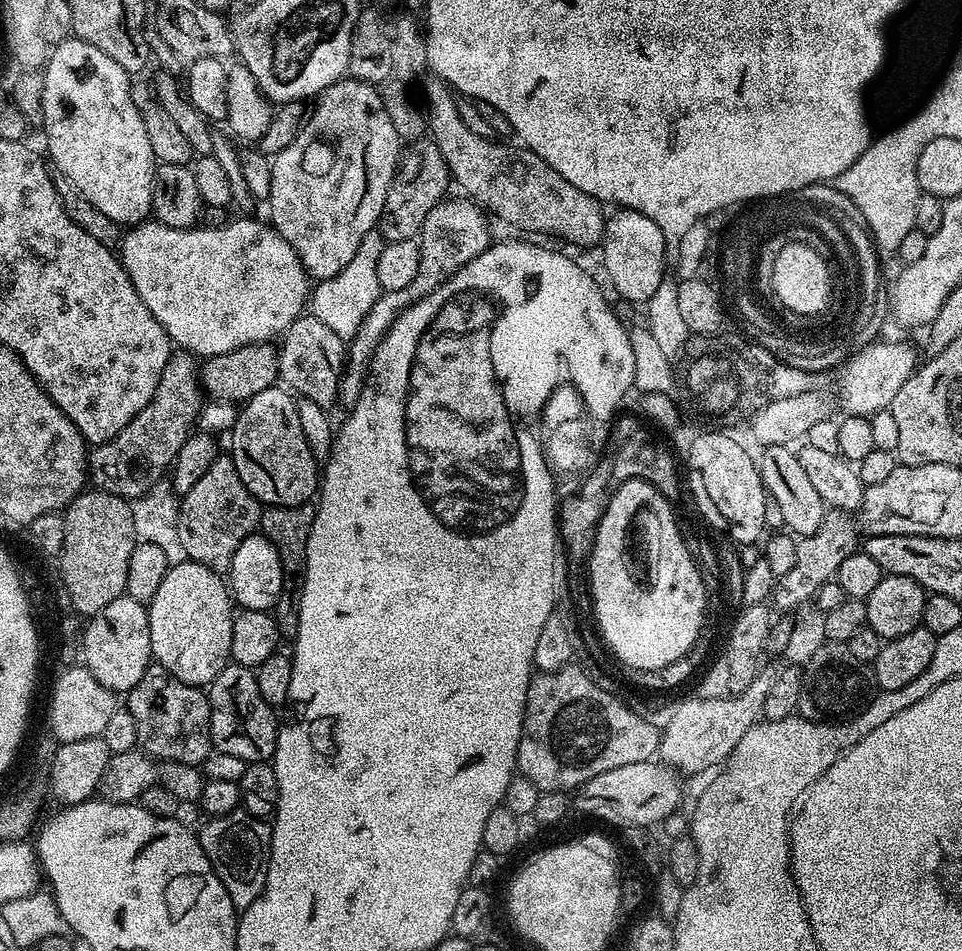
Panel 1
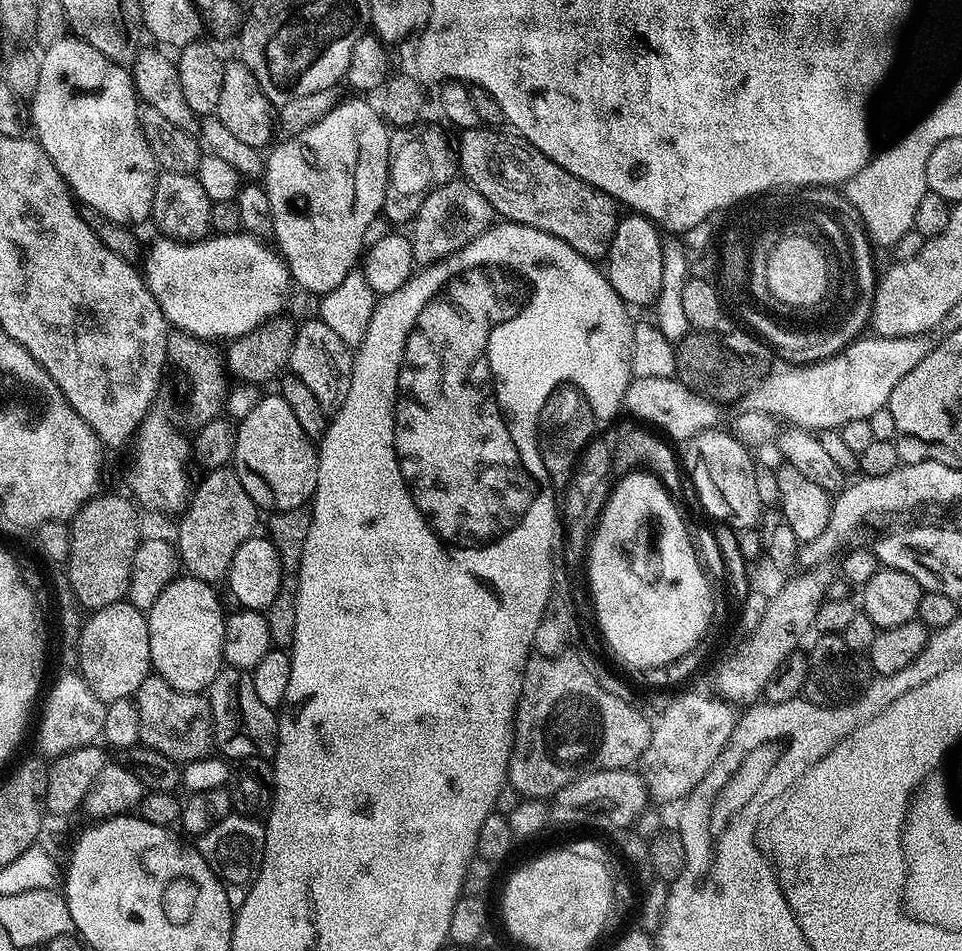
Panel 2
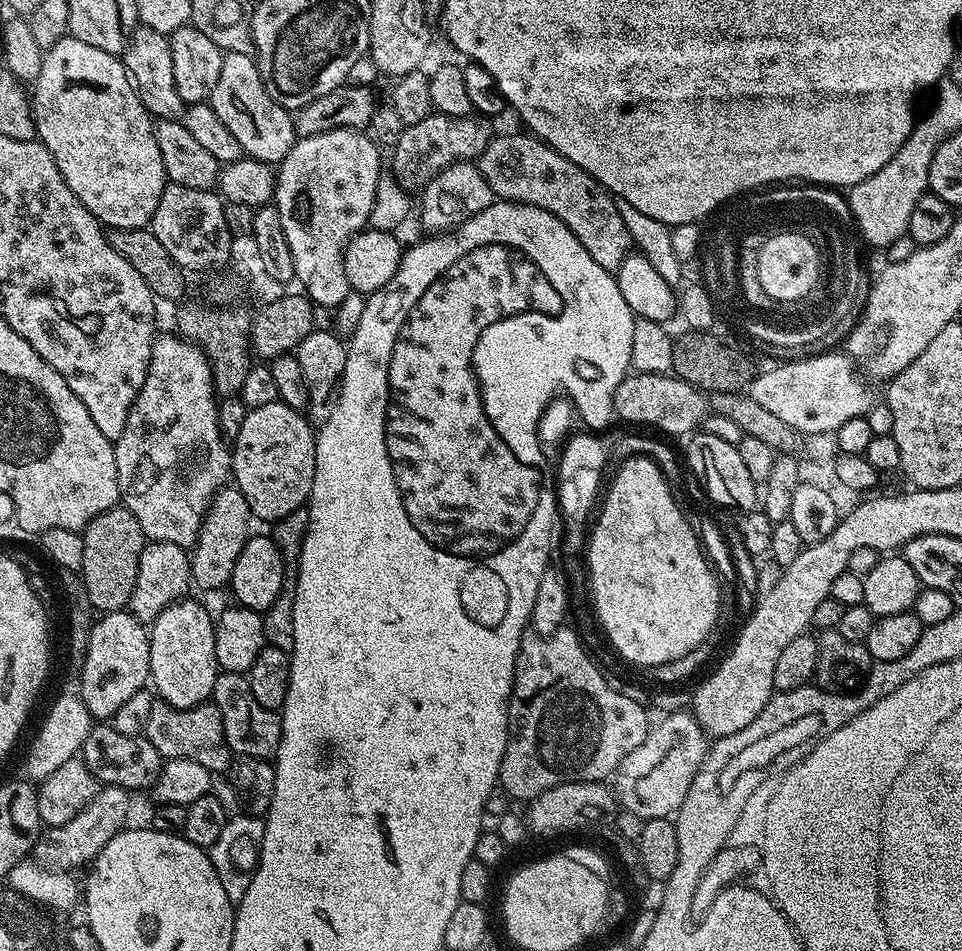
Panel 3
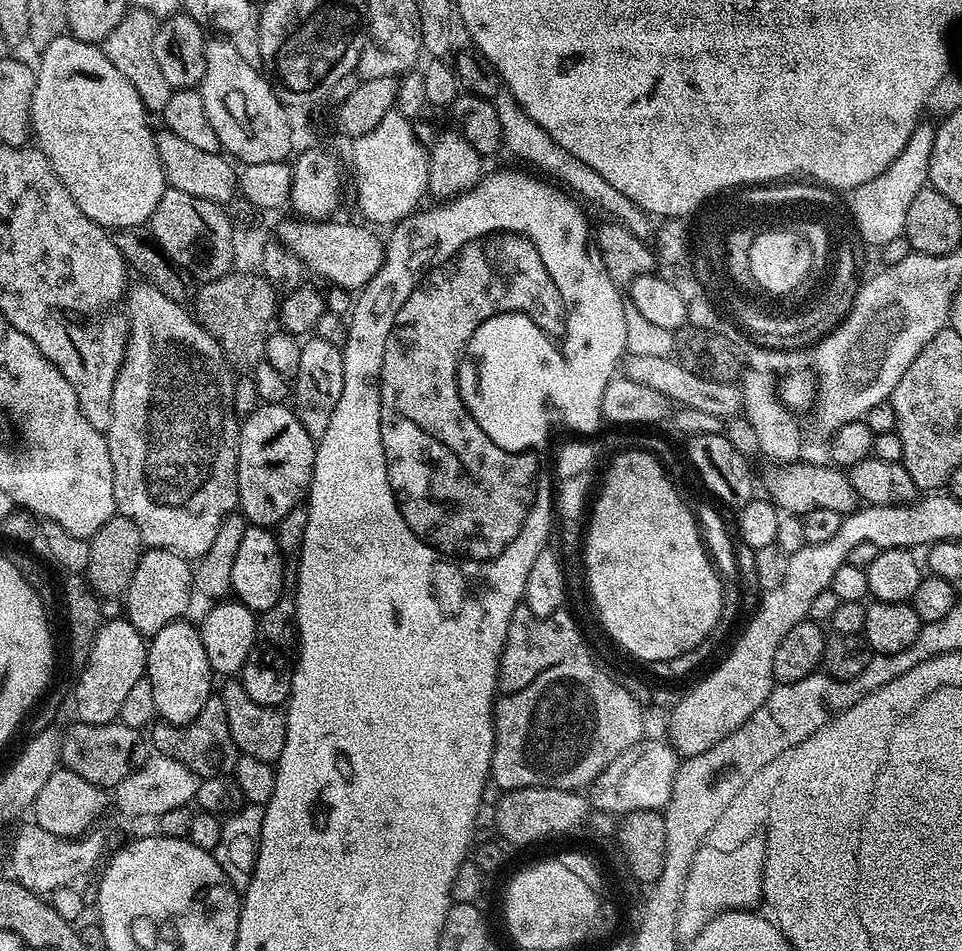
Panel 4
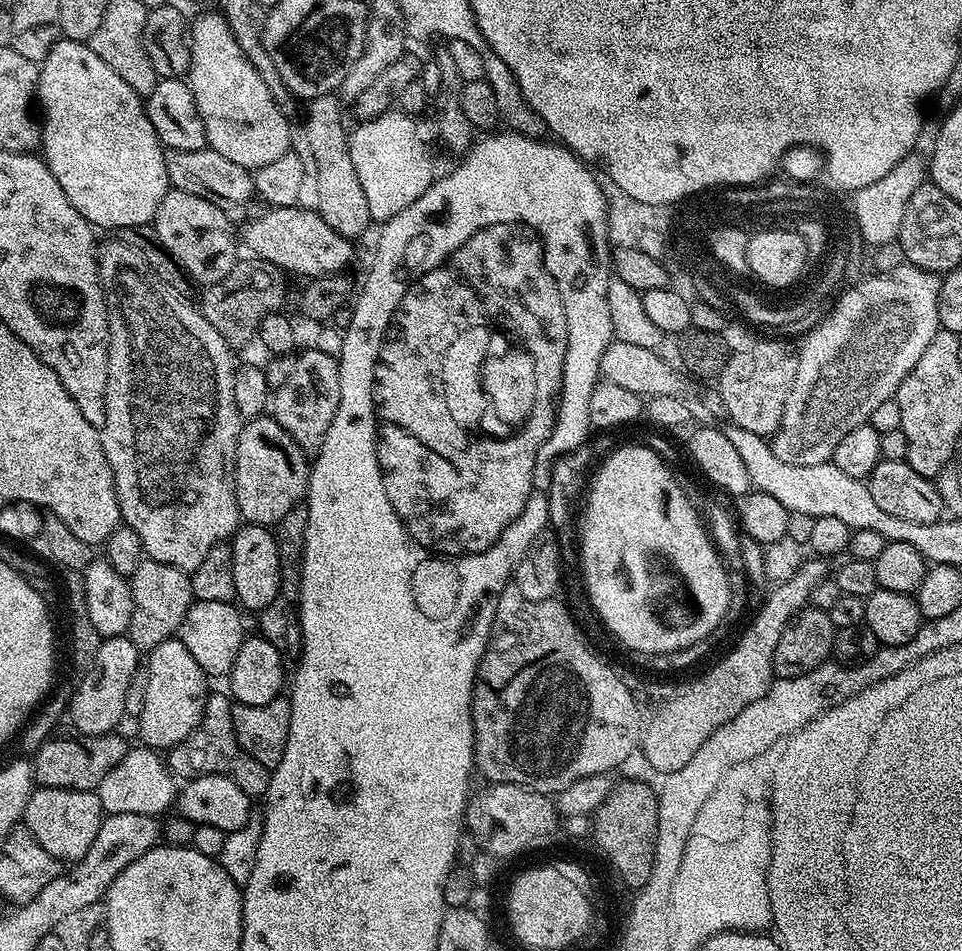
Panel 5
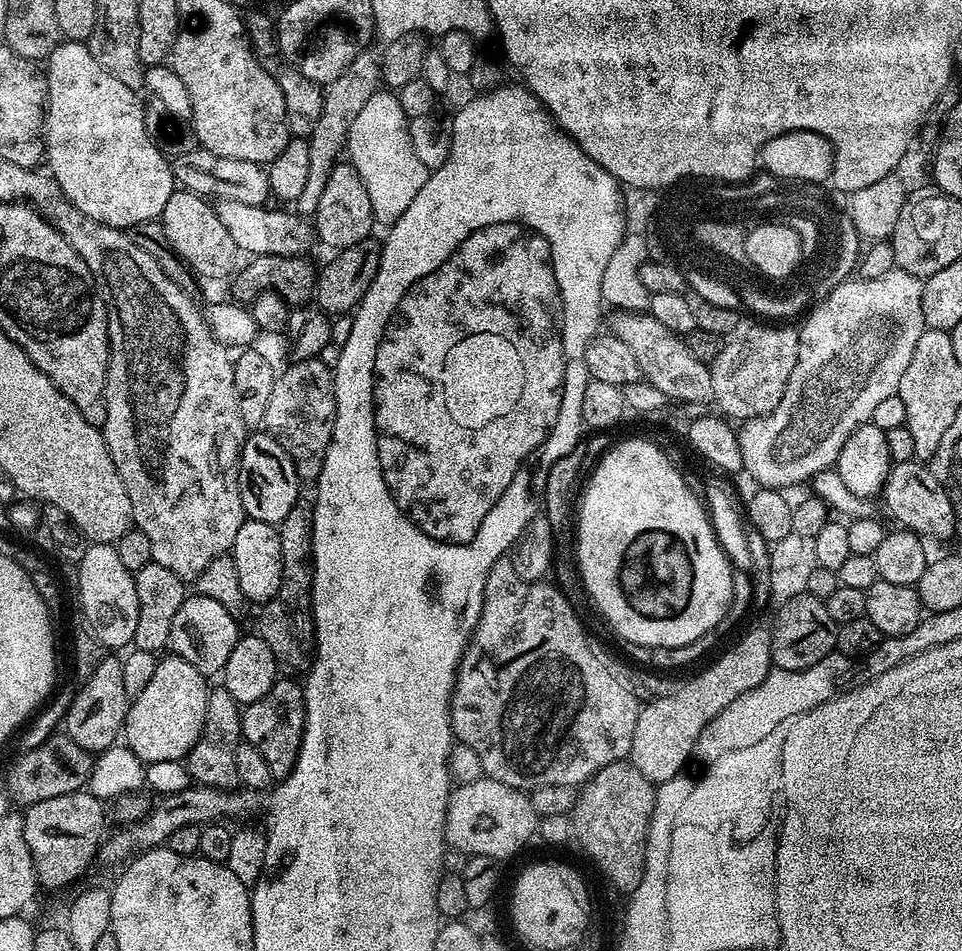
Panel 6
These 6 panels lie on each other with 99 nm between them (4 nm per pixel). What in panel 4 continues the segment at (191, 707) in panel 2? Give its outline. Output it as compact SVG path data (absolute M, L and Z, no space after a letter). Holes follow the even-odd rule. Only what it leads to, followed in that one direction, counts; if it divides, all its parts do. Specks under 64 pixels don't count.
M213 694L202 706L198 718L188 724L165 724L156 722L151 725L150 744L159 755L176 759L189 768L199 778L210 776L231 777L234 766L241 756L230 738L230 722L226 722L226 706L219 694Z

